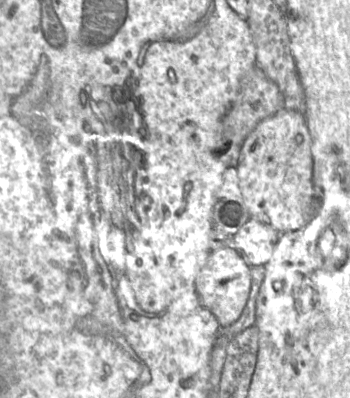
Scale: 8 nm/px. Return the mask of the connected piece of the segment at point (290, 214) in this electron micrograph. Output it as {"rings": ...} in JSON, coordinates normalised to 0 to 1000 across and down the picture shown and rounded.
{"rings":[[[800,274],[749,302],[694,357],[674,430],[717,550],[760,560],[809,588],[866,573],[900,540],[889,354],[866,281]]]}

